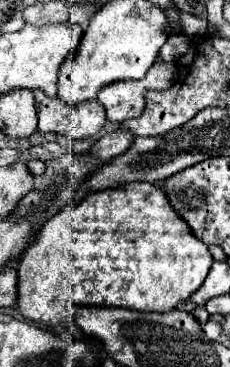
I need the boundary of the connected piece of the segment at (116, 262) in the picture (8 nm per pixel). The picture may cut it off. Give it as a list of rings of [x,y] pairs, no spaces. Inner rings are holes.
[[[132,183],[128,189],[108,189],[100,193],[90,193],[76,205],[68,205],[60,209],[54,217],[50,217],[38,231],[36,239],[30,243],[30,247],[24,251],[20,265],[18,265],[18,299],[16,299],[16,309],[20,315],[24,315],[30,321],[44,323],[44,325],[74,325],[74,315],[78,307],[122,307],[122,309],[132,309],[132,311],[172,311],[178,303],[186,301],[202,283],[204,277],[208,275],[210,265],[214,263],[212,255],[208,253],[208,247],[192,237],[188,225],[176,217],[174,209],[168,205],[168,199],[164,197],[164,191],[158,185],[148,185],[148,183]]]

